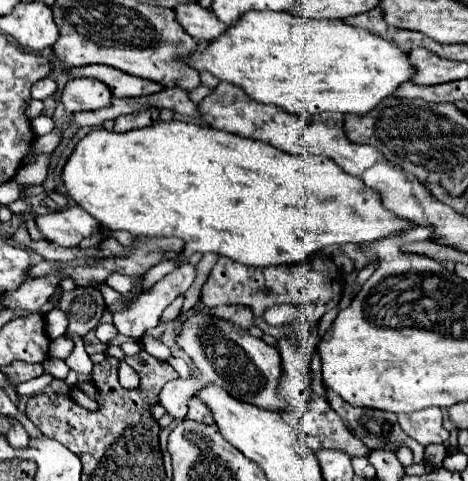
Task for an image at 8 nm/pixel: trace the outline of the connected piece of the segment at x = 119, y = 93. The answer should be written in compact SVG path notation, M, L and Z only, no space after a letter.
M82 66L82 68L72 68L72 78L98 78L100 82L106 82L110 92L116 98L136 98L136 96L146 96L160 92L164 86L158 82L142 80L138 76L130 76L122 70L110 68L110 66Z

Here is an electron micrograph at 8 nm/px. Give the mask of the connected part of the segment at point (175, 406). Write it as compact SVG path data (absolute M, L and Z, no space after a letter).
M192 312L188 322L176 324L176 342L192 358L196 370L188 380L172 380L160 392L160 404L174 420L182 420L186 416L188 400L194 396L194 392L198 392L198 388L206 388L208 384L224 388L240 402L274 410L278 414L286 410L286 404L282 404L278 396L278 382L282 376L280 354L264 340L250 336L248 330L242 330L220 318L212 318L206 312Z

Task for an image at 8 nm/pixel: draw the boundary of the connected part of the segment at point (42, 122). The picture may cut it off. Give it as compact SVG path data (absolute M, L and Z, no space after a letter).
M38 116L32 120L32 130L36 132L36 136L44 136L54 128L54 120L48 116Z

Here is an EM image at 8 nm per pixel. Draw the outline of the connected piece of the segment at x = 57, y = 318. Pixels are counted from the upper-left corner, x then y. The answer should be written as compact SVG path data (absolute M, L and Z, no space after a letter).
M56 306L52 308L50 314L46 314L46 330L48 330L48 336L54 340L54 338L60 338L66 334L66 328L68 328L68 318L66 314Z

